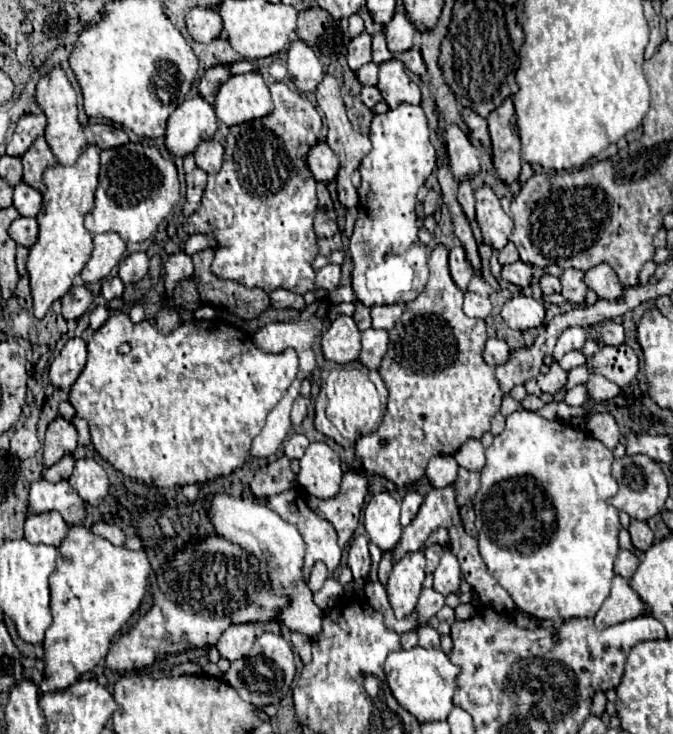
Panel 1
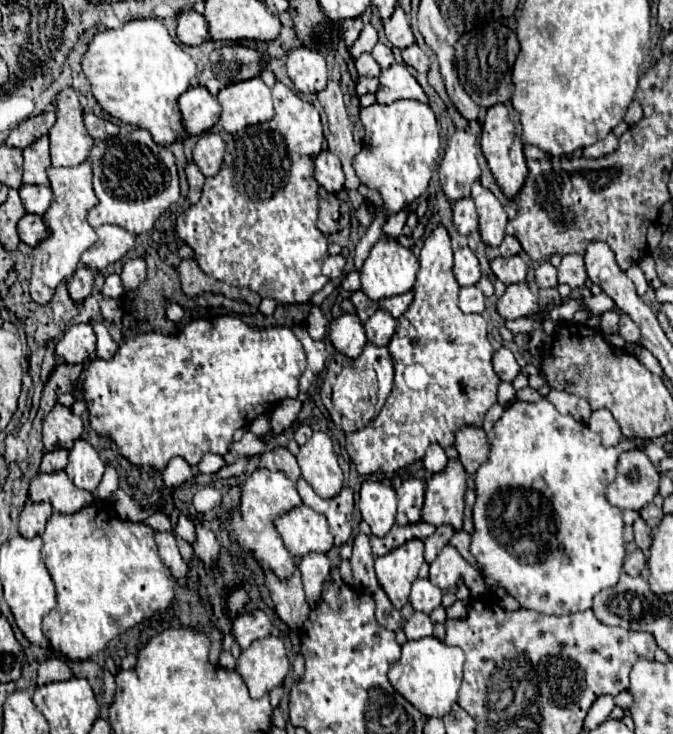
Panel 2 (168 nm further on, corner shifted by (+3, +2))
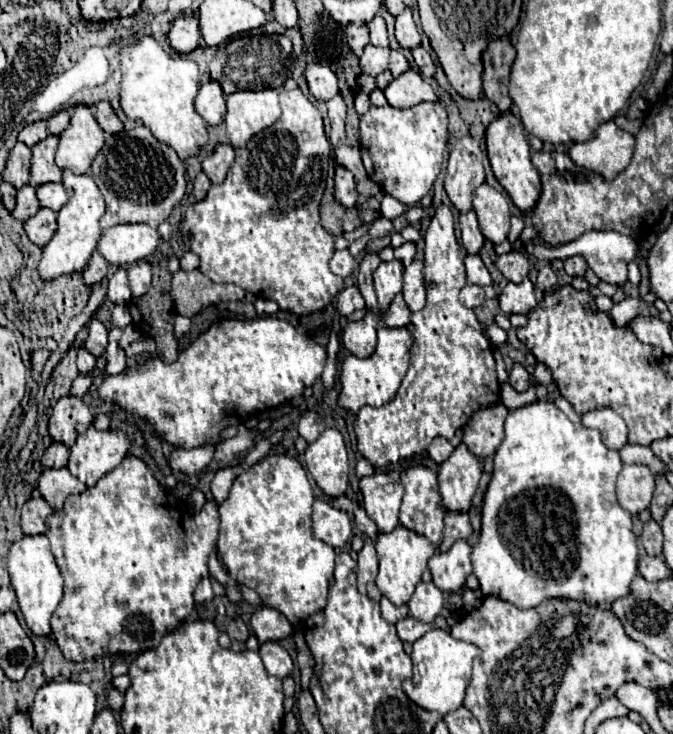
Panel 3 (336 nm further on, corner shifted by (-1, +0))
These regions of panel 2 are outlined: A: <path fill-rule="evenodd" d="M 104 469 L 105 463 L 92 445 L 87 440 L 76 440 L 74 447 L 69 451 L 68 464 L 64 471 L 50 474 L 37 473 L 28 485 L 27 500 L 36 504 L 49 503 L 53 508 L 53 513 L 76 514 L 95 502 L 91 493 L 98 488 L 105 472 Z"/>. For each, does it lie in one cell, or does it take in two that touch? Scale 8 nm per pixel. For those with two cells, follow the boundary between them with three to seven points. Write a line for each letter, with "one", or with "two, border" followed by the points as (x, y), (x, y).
A: two, border (62, 471), (75, 485), (91, 492)

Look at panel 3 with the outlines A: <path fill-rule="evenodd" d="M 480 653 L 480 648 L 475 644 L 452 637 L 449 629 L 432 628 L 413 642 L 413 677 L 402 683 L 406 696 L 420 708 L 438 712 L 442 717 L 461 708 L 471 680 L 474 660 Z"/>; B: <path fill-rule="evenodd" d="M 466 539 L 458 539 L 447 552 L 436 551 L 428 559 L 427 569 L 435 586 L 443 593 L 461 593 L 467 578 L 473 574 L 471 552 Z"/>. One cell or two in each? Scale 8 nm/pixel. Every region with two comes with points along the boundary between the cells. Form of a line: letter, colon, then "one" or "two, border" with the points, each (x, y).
A: one
B: one

